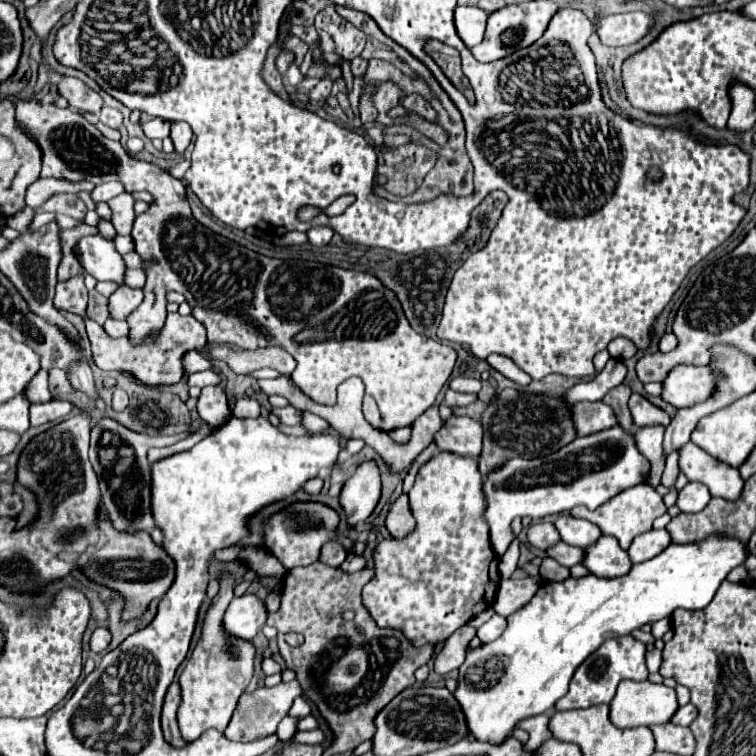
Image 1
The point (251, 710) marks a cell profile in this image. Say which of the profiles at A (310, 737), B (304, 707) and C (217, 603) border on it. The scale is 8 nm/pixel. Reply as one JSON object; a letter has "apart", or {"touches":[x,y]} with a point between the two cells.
{"A":"apart","B":{"touches":[293,702]},"C":{"touches":[233,711]}}

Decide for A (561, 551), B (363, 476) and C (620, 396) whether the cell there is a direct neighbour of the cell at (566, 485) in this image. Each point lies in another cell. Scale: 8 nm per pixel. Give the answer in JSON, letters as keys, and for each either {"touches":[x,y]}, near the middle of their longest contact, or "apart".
{"A":"apart","B":"apart","C":{"touches":[623,428]}}

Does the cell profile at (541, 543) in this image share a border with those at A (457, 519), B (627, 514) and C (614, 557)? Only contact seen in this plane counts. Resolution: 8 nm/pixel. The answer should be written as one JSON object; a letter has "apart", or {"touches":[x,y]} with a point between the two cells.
{"A":"apart","B":"apart","C":"apart"}

